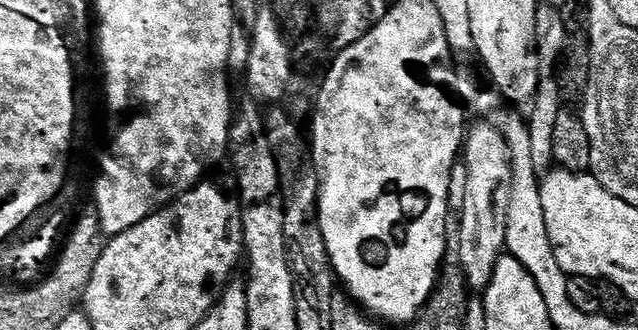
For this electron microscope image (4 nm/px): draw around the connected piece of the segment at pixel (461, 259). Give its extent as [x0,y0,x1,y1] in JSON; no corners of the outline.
[457,123,511,291]

